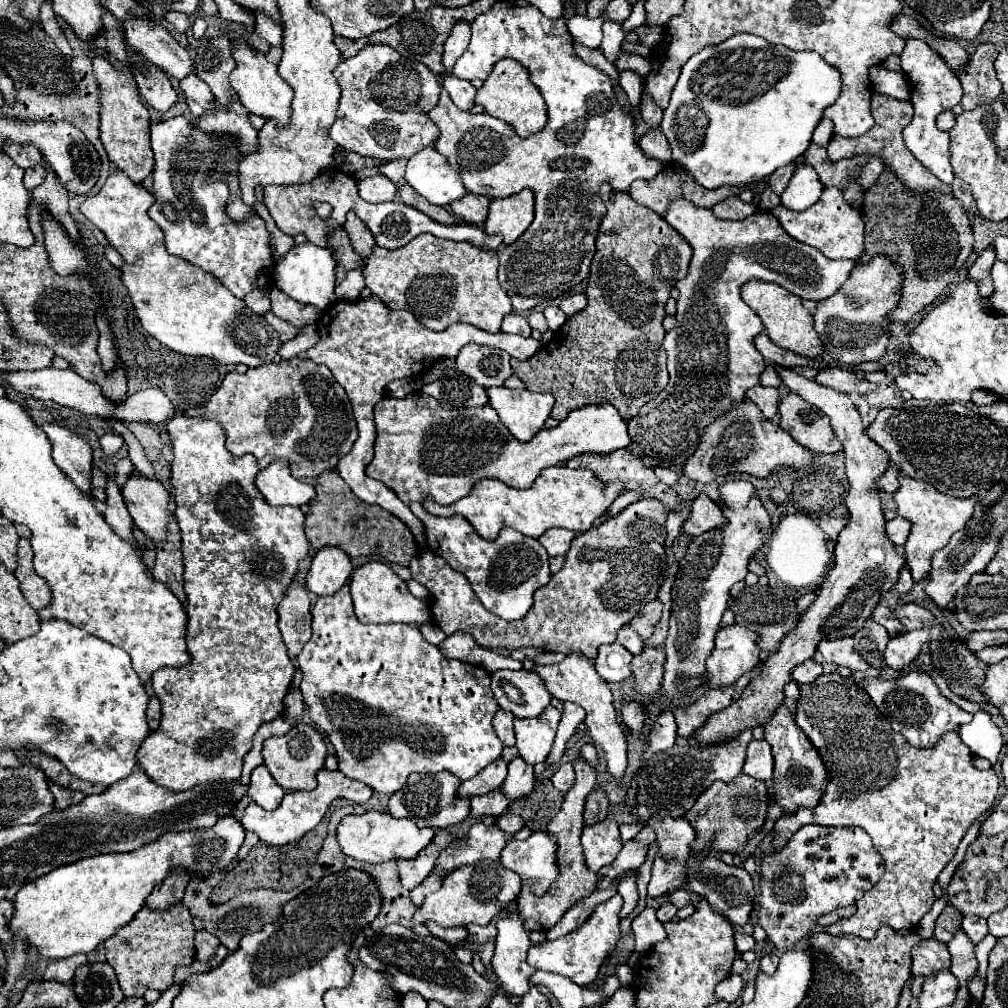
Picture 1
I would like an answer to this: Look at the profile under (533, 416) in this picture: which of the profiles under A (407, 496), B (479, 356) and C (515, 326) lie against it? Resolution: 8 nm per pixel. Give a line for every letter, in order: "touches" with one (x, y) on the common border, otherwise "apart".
A: touches (509, 430)
B: touches (495, 386)
C: apart

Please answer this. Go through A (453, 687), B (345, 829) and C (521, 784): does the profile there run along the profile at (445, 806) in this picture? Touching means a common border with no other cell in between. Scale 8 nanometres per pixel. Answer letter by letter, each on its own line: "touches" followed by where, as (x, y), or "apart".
A: touches (425, 773)
B: touches (411, 820)
C: apart

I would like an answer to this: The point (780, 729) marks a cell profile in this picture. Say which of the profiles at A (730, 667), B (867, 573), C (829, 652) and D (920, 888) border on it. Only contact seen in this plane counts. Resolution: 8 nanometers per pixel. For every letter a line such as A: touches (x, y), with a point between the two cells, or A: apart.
A: apart
B: touches (773, 715)
C: apart
D: touches (822, 761)

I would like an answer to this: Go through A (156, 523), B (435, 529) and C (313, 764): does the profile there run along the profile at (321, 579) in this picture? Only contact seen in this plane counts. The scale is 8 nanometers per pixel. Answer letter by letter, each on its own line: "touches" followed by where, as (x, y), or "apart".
A: apart
B: apart
C: apart

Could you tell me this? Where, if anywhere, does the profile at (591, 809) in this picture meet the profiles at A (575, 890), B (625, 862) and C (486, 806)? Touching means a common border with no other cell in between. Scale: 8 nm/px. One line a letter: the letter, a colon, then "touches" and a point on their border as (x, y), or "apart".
A: touches (583, 806)
B: apart
C: apart

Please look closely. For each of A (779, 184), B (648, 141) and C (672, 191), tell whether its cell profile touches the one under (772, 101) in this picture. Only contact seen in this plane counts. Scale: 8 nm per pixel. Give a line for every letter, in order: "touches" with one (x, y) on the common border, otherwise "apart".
A: touches (778, 169)
B: touches (668, 141)
C: touches (711, 189)

